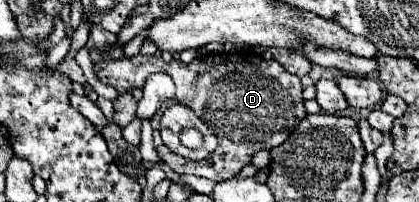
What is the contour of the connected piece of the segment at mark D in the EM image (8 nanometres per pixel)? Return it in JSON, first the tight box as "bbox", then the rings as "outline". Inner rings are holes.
{"bbox":[94,50,306,182],"outline":[[[250,50],[248,52],[234,52],[234,54],[226,54],[226,52],[208,54],[208,56],[196,58],[192,64],[182,64],[180,60],[172,60],[166,64],[160,56],[138,54],[134,58],[102,60],[98,64],[94,64],[94,72],[100,82],[114,86],[118,92],[142,88],[148,74],[152,74],[152,72],[168,72],[176,82],[176,102],[190,106],[198,114],[198,118],[202,118],[210,126],[210,130],[218,136],[218,148],[214,150],[214,154],[210,158],[206,158],[202,162],[192,162],[192,160],[186,160],[176,154],[158,154],[158,156],[160,156],[160,160],[168,162],[168,166],[178,174],[204,176],[204,178],[210,178],[216,182],[234,178],[246,164],[250,164],[252,156],[258,150],[270,150],[270,148],[282,144],[288,138],[288,134],[298,126],[298,122],[306,116],[300,78],[286,72],[276,60],[266,60]]]}

